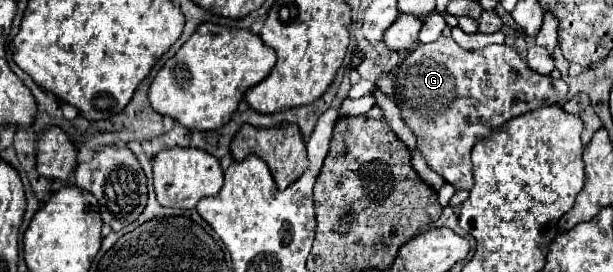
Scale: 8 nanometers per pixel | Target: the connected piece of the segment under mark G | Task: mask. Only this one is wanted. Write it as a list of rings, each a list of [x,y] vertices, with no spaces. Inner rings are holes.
[[[440,36],[432,44],[418,46],[396,70],[396,82],[396,104],[402,110],[402,118],[416,134],[416,148],[422,152],[426,164],[458,190],[472,188],[474,178],[470,152],[478,140],[490,136],[498,126],[502,126],[514,116],[526,114],[534,108],[562,102],[568,92],[564,80],[534,74],[534,70],[530,70],[520,58],[520,54],[508,44],[492,44],[484,50],[464,50],[452,38],[446,36]]]

